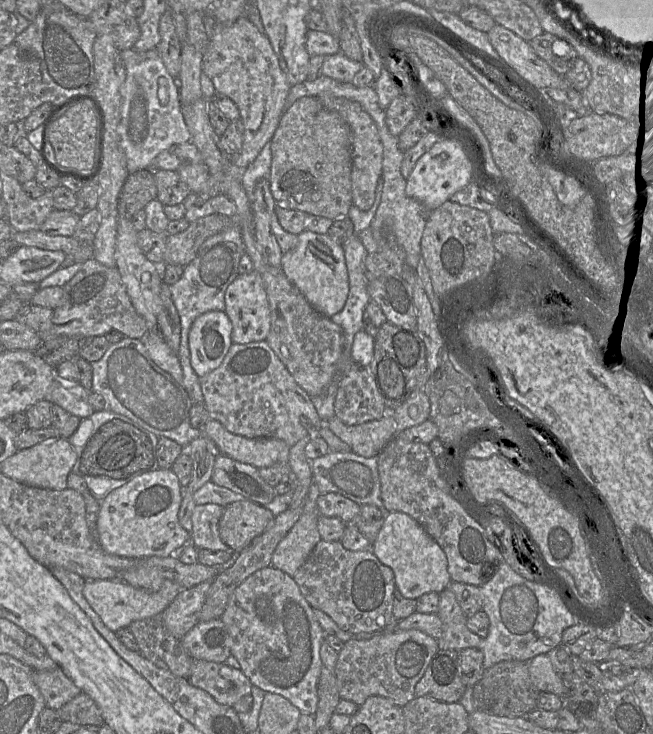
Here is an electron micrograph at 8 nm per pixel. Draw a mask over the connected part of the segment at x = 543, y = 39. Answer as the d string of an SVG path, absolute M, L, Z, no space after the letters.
M542 33L528 44L534 53L559 75L565 75L579 59L566 39L559 39L548 33Z

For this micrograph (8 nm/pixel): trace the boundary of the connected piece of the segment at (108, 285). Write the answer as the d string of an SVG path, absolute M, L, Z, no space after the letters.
M94 258L82 263L80 270L63 286L63 296L59 305L53 310L49 328L37 332L42 342L59 336L73 338L94 338L105 336L111 331L121 332L125 337L142 339L148 333L148 326L143 317L135 310L127 294L117 267L107 267Z

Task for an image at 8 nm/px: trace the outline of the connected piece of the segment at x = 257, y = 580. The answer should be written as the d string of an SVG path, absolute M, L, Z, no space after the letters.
M272 565L255 572L234 590L221 620L231 638L231 655L240 663L241 671L251 683L265 692L288 699L301 714L314 716L318 705L317 684L323 667L320 647L326 633L293 577Z

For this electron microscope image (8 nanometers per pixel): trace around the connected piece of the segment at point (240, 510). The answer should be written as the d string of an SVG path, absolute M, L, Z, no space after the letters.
M252 501L234 502L224 508L219 521L220 538L233 553L239 553L262 535L274 518L266 507Z

